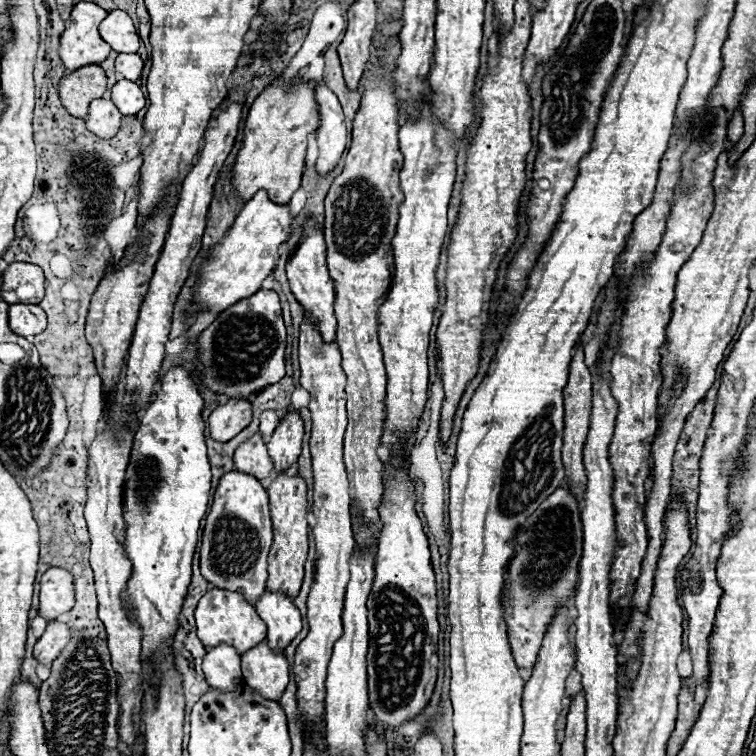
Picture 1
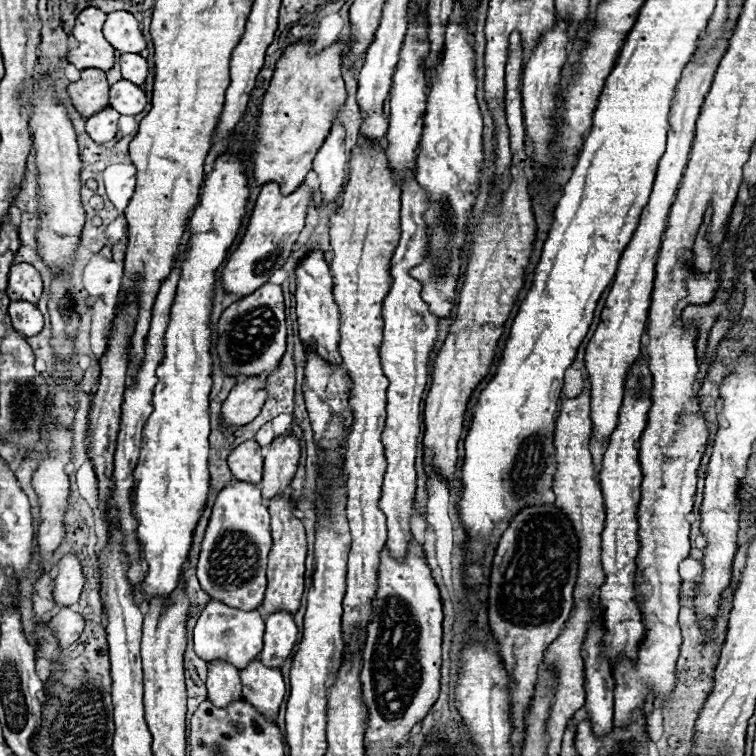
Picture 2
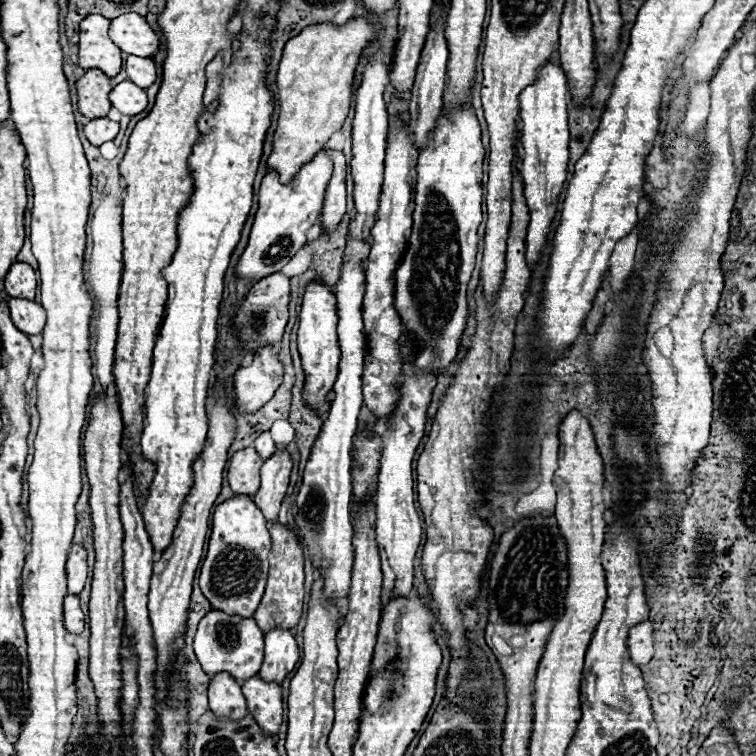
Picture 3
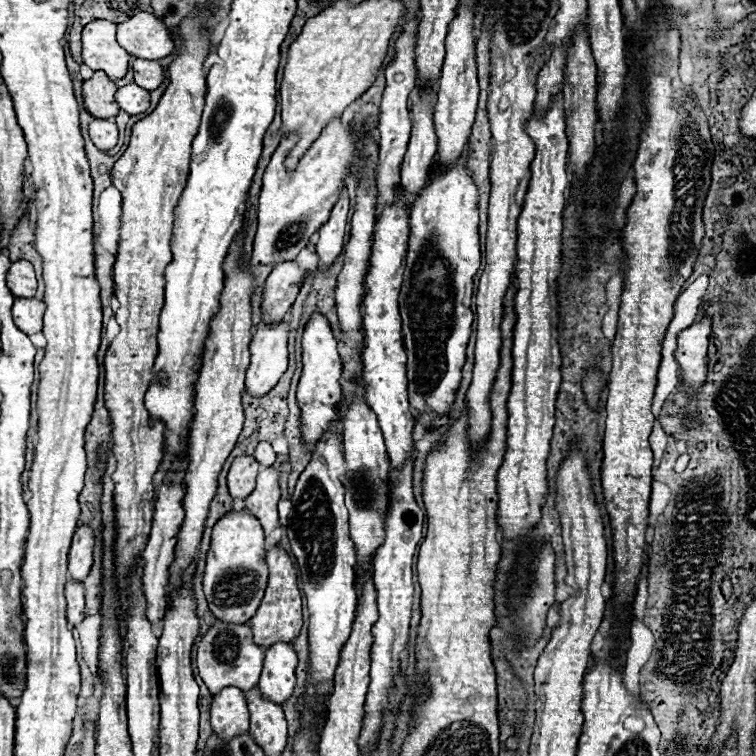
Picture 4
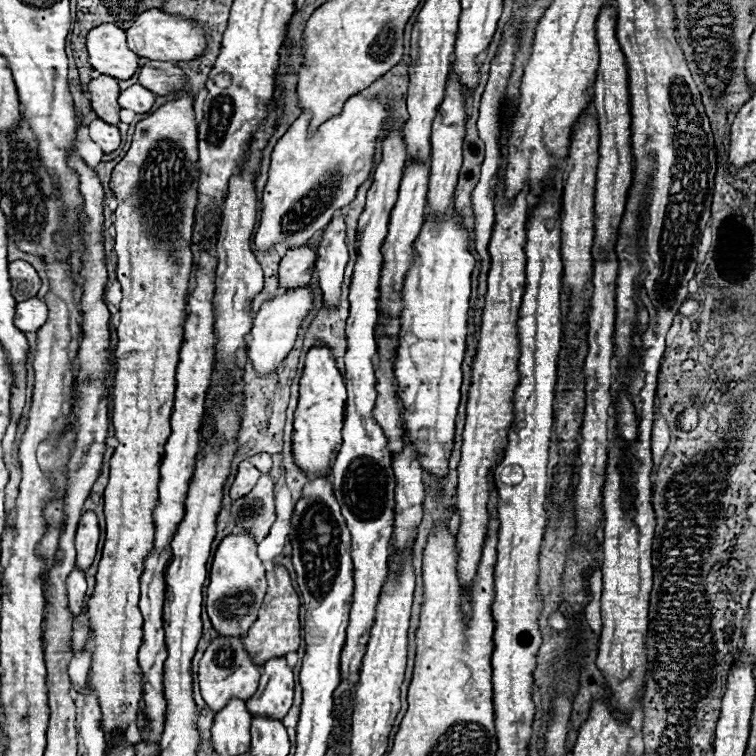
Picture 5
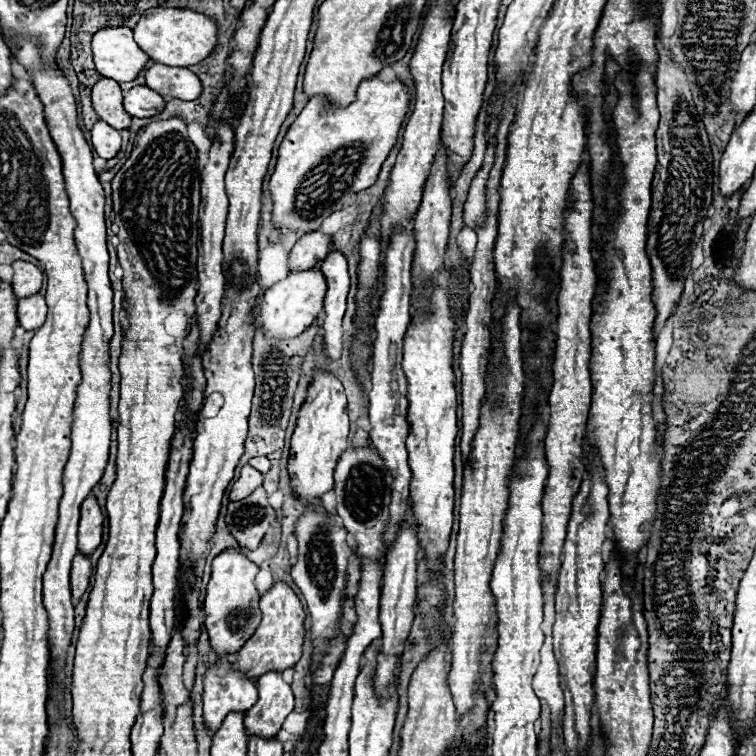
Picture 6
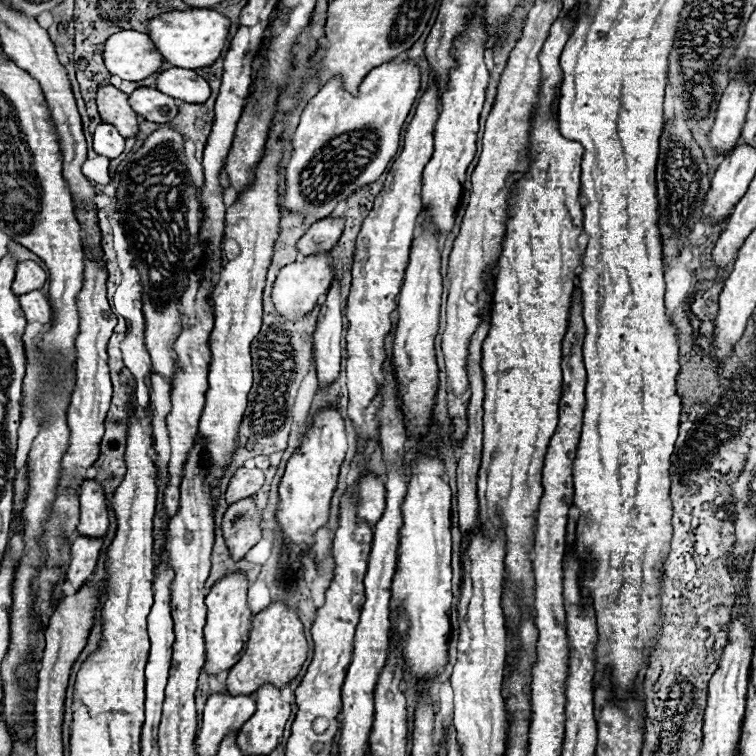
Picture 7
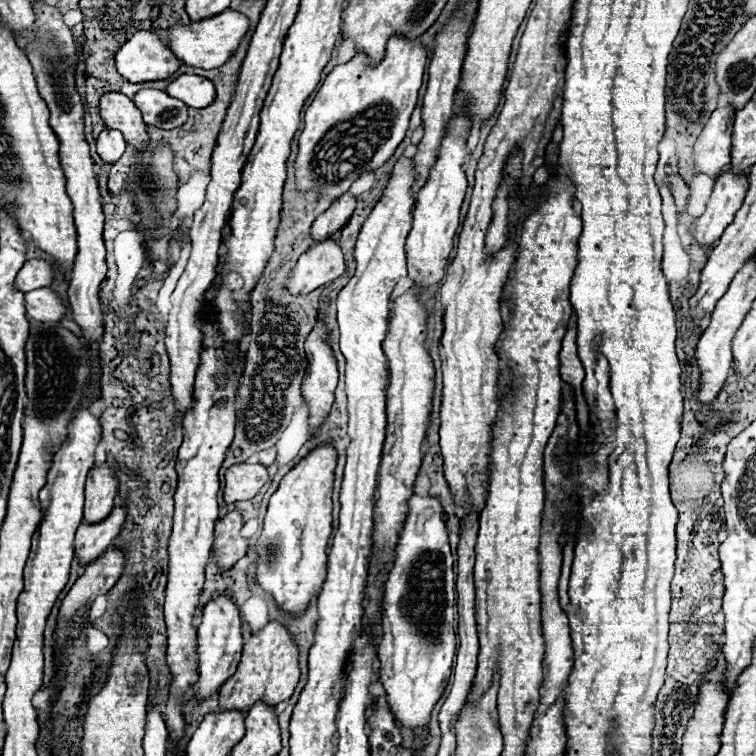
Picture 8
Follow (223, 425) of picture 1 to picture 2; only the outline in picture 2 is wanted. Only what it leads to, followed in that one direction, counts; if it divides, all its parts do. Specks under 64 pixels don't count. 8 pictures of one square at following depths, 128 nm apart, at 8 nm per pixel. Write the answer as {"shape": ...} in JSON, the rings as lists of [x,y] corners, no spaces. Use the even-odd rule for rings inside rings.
{"shape":[[[246,378],[242,384],[234,386],[228,398],[222,402],[220,420],[226,426],[244,426],[250,424],[264,400],[266,400],[266,378]]]}

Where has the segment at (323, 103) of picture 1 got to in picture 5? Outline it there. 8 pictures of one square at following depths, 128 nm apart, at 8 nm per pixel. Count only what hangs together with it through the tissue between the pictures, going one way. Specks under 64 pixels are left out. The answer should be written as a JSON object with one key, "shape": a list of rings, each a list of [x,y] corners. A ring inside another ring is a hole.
{"shape":[[[338,210],[334,212],[330,224],[324,228],[322,240],[316,246],[316,270],[326,306],[336,306],[340,300],[342,276],[348,262],[348,250],[344,240],[346,240],[346,222],[342,210]]]}

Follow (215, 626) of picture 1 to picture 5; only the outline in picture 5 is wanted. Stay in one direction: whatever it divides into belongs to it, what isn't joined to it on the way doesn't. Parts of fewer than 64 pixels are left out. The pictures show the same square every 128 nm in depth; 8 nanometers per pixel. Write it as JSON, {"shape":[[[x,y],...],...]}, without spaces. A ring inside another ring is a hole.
{"shape":[[[216,636],[204,650],[204,656],[200,658],[200,692],[214,712],[224,708],[226,702],[234,696],[238,696],[240,700],[248,700],[254,694],[254,688],[258,688],[258,676],[260,666],[252,662],[240,636]]]}

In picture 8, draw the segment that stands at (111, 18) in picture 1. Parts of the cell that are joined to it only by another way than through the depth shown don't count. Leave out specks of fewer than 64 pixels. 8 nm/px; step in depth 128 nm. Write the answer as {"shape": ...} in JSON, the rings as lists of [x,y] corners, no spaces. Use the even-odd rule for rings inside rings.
{"shape":[[[220,12],[216,16],[210,16],[210,18],[202,18],[198,22],[190,22],[186,26],[170,26],[166,30],[168,34],[168,48],[172,50],[172,54],[182,62],[182,64],[188,64],[188,66],[196,66],[196,68],[218,68],[222,66],[222,62],[226,62],[232,52],[238,48],[240,40],[244,38],[244,34],[248,32],[248,26],[250,26],[250,20],[240,14],[240,12]]]}

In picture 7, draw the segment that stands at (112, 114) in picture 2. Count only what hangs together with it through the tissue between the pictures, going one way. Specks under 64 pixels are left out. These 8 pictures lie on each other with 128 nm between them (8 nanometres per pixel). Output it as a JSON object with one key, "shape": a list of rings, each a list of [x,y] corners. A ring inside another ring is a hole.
{"shape":[[[98,124],[94,132],[94,150],[106,158],[118,158],[124,152],[124,138],[112,124]]]}

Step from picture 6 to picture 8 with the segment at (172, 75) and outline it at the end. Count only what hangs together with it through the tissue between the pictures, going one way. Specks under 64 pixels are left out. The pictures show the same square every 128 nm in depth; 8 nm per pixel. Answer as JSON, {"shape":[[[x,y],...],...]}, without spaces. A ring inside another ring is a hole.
{"shape":[[[182,74],[166,86],[166,92],[172,98],[186,102],[190,108],[206,108],[214,102],[214,86],[204,76]]]}

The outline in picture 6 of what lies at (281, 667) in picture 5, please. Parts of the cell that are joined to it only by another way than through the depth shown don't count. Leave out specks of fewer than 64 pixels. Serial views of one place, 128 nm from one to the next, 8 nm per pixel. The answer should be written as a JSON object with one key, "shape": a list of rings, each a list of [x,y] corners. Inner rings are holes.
{"shape":[[[266,672],[258,680],[258,700],[246,712],[246,732],[276,736],[286,716],[294,710],[294,694],[280,672]]]}

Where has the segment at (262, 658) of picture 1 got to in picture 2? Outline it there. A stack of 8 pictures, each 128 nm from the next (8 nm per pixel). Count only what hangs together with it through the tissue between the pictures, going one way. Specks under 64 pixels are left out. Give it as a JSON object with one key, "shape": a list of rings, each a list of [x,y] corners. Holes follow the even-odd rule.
{"shape":[[[256,658],[244,670],[240,670],[240,678],[242,678],[244,700],[254,704],[258,712],[276,718],[278,706],[286,692],[280,668],[270,668]]]}

